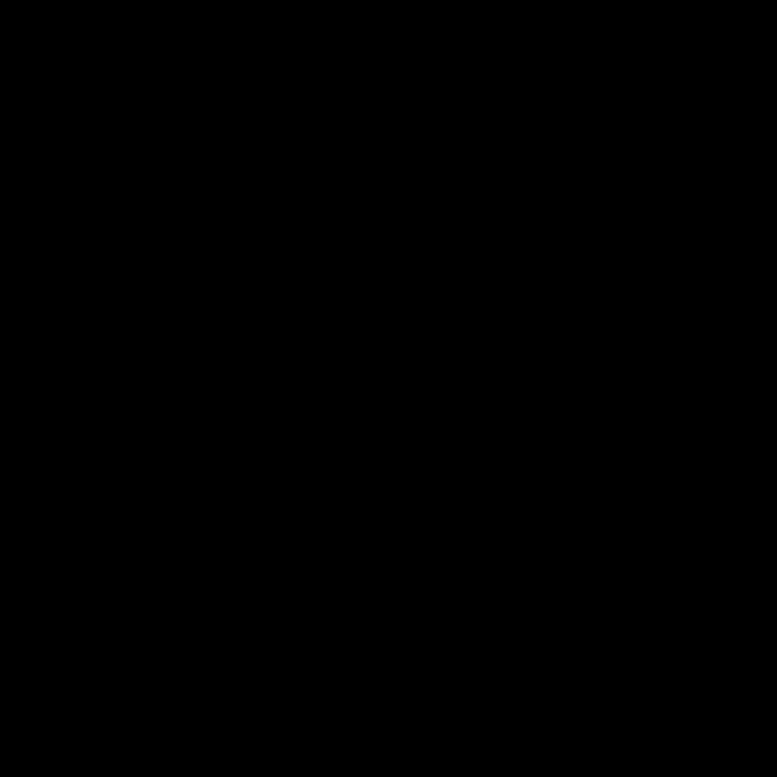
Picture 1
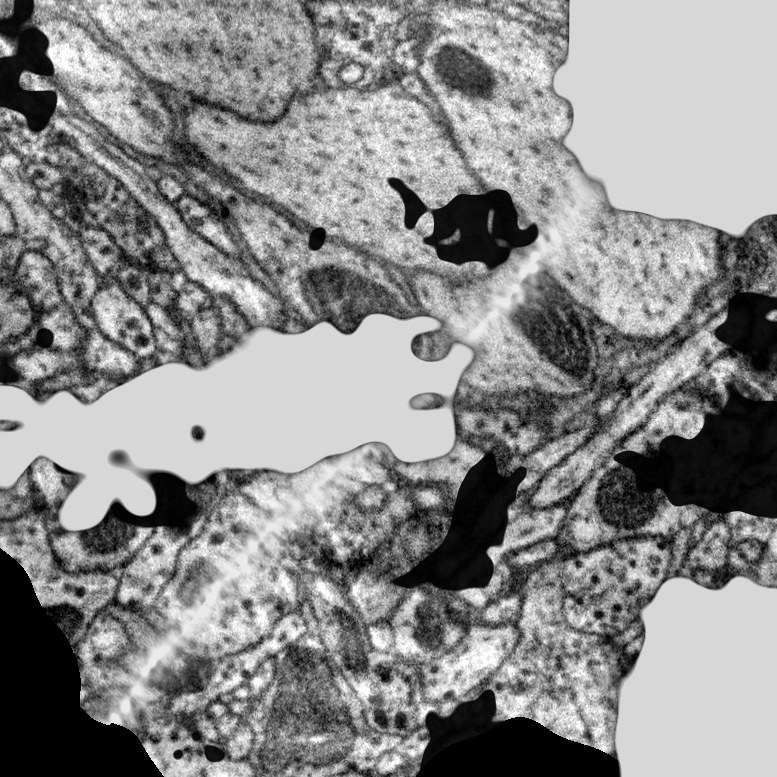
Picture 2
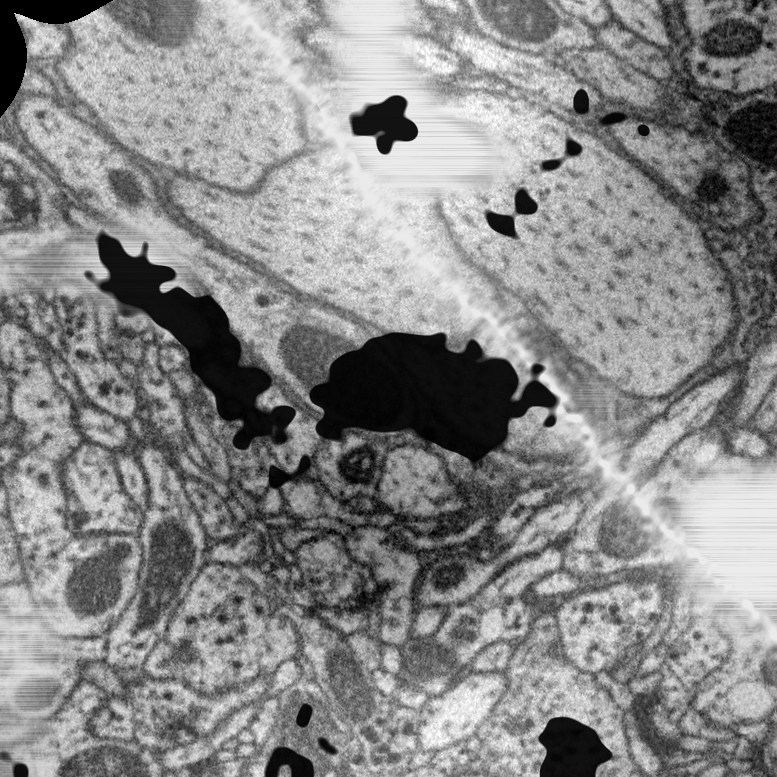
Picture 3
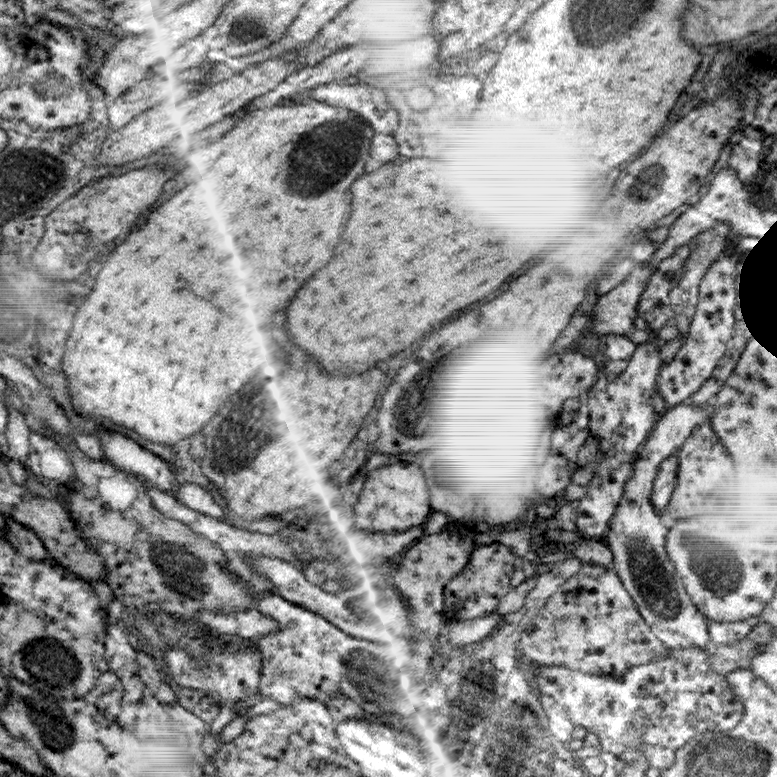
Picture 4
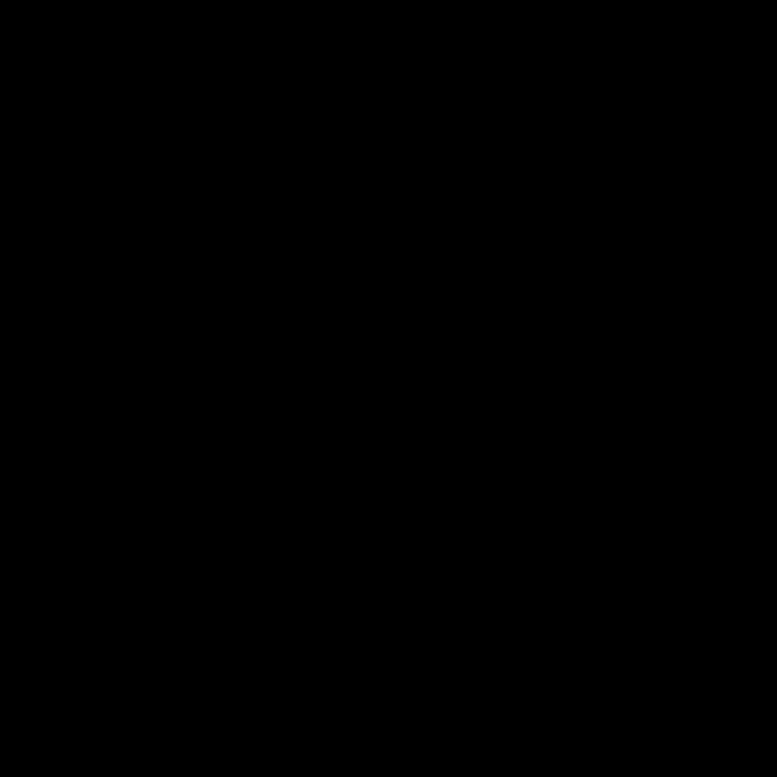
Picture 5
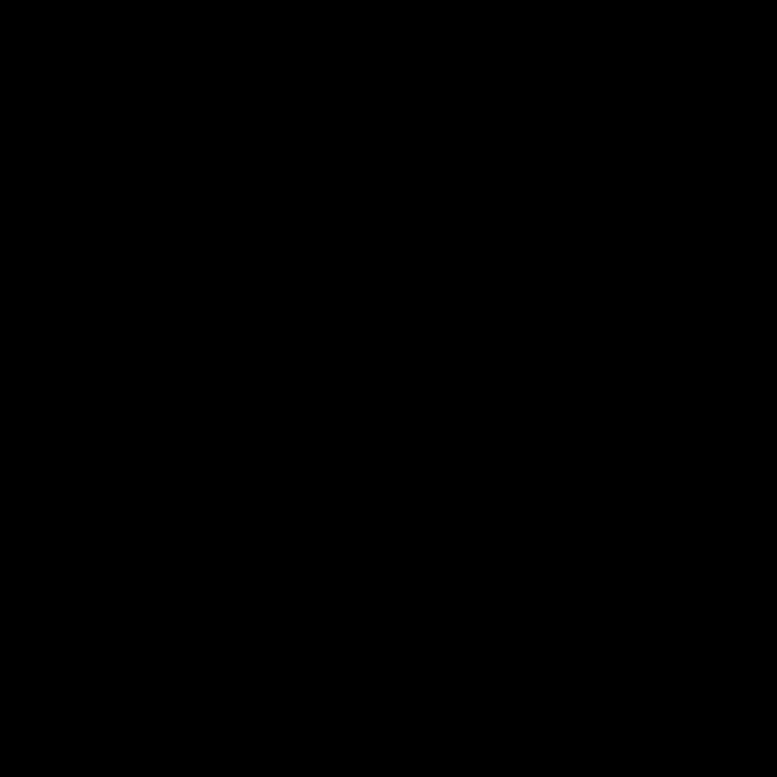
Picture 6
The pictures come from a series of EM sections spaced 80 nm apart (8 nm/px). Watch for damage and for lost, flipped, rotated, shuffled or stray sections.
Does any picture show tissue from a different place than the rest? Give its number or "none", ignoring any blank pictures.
none

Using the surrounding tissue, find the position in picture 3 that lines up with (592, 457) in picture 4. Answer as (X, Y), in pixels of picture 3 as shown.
(210, 461)

